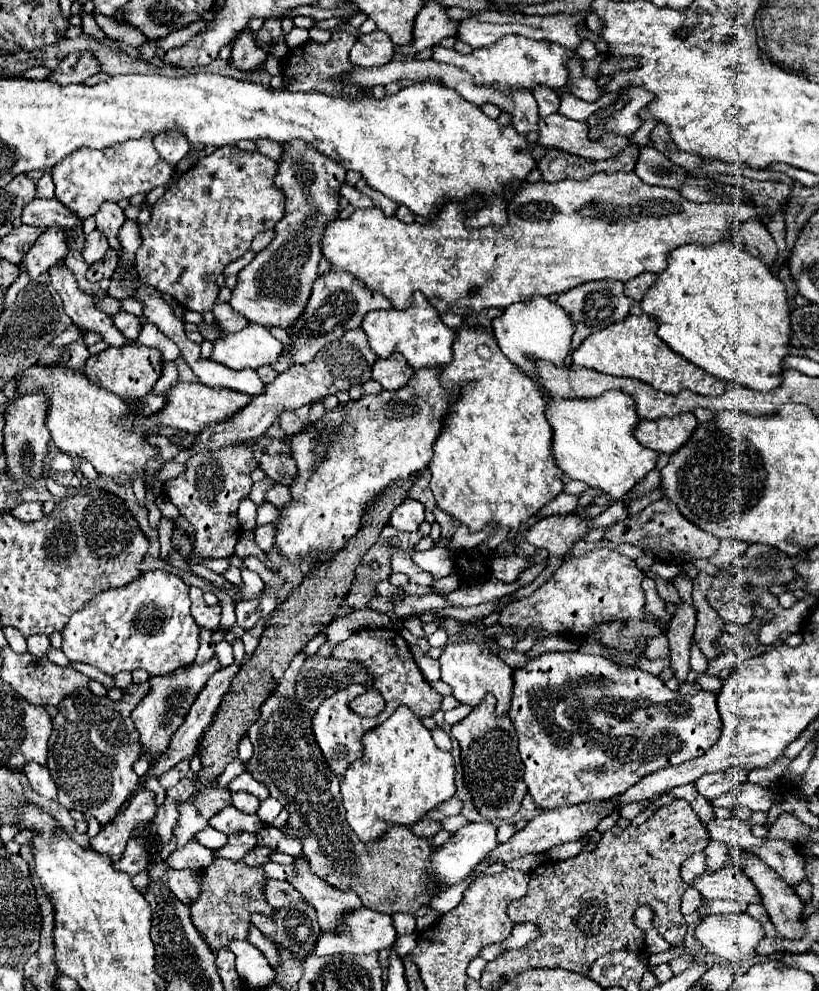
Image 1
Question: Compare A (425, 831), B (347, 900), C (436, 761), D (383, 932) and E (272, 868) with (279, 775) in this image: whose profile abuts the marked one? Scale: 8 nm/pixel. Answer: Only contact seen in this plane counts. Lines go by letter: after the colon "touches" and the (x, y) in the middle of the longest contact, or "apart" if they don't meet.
A: touches (416, 834)
B: touches (329, 883)
C: touches (352, 828)
D: touches (375, 910)
E: apart

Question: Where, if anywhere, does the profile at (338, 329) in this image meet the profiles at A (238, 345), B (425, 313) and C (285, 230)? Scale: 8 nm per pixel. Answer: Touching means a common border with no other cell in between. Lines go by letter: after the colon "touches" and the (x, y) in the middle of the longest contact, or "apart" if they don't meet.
A: touches (278, 356)
B: touches (372, 310)
C: touches (305, 304)

